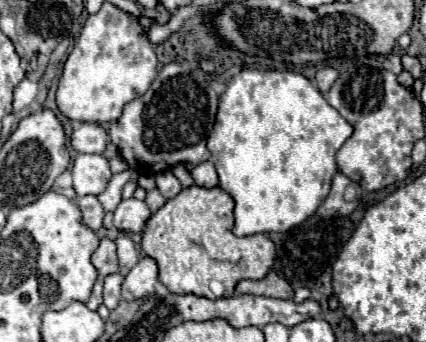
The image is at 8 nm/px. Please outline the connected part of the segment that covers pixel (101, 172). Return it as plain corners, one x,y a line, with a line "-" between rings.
78,154
72,162
72,178
78,196
98,196
110,180
108,160
100,154

